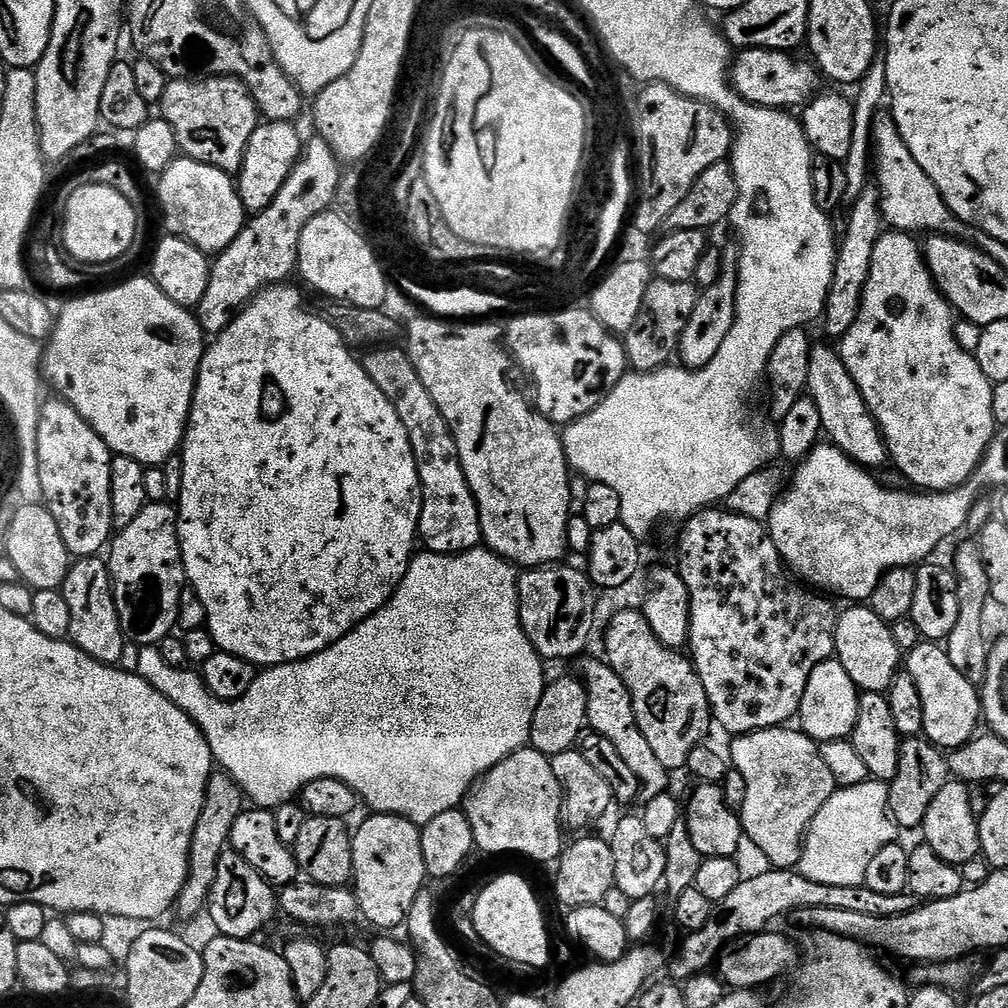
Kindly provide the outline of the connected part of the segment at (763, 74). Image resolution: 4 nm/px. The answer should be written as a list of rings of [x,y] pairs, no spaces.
[[[745,48],[730,65],[732,87],[746,102],[763,108],[799,109],[817,95],[818,89],[821,87],[821,85],[819,86],[821,77],[811,63],[803,64],[794,57],[795,55],[778,50]]]

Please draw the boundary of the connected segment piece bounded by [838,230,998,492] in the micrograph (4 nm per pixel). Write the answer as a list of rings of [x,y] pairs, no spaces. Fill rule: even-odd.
[[[895,230],[881,232],[878,242],[874,246],[874,256],[870,258],[870,274],[866,278],[866,290],[862,294],[858,316],[854,326],[850,326],[850,330],[846,330],[846,334],[839,341],[838,351],[846,370],[850,370],[850,378],[854,378],[866,406],[872,411],[872,417],[876,420],[880,433],[884,436],[884,445],[888,447],[891,463],[893,465],[896,463],[897,470],[912,483],[909,485],[926,492],[949,492],[951,488],[962,487],[974,475],[976,467],[988,453],[988,447],[996,436],[998,425],[994,418],[993,383],[986,378],[986,374],[982,374],[982,366],[978,366],[975,355],[966,351],[958,342],[956,337],[958,320],[954,315],[954,309],[932,281],[928,264],[924,261],[921,245],[918,240],[916,244],[916,240],[915,235],[906,232]]]

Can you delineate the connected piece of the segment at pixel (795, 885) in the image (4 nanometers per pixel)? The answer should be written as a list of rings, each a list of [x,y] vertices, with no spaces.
[[[772,867],[770,871],[761,874],[758,878],[741,880],[738,886],[734,886],[734,891],[728,897],[715,901],[710,922],[706,922],[702,930],[689,932],[683,937],[684,941],[677,946],[673,956],[671,953],[667,961],[666,972],[677,982],[700,976],[713,967],[717,957],[733,942],[754,936],[757,932],[763,932],[771,925],[768,924],[771,920],[780,920],[791,912],[792,915],[799,913],[802,908],[850,910],[854,914],[870,914],[874,918],[882,918],[894,914],[906,914],[910,910],[919,908],[921,903],[921,900],[911,894],[903,896],[878,894],[875,890],[864,887],[863,884],[826,886],[822,882],[810,882],[810,878],[806,878],[798,870]]]

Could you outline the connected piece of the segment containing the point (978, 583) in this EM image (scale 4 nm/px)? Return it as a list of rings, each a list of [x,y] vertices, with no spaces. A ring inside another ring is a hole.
[[[962,543],[952,562],[952,569],[956,575],[956,589],[958,590],[958,622],[954,622],[954,630],[950,630],[946,641],[946,651],[950,662],[958,666],[968,676],[973,684],[983,685],[986,678],[986,662],[990,641],[982,636],[982,610],[989,596],[989,579],[986,575],[985,564],[981,560],[977,543]]]

